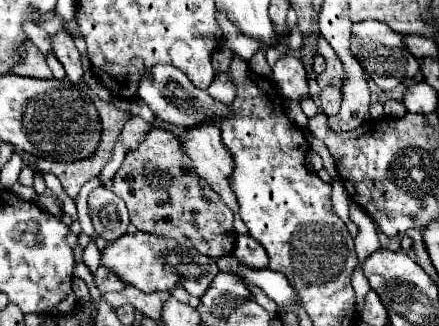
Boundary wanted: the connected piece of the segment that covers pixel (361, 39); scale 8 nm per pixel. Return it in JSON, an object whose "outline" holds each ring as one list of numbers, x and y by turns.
{"outline":[[366,21,352,25,352,53,362,65,362,69,368,73,368,77,382,91,390,91,398,85,404,85,406,77,414,77,422,69,420,61,404,45,404,37,380,21]]}

